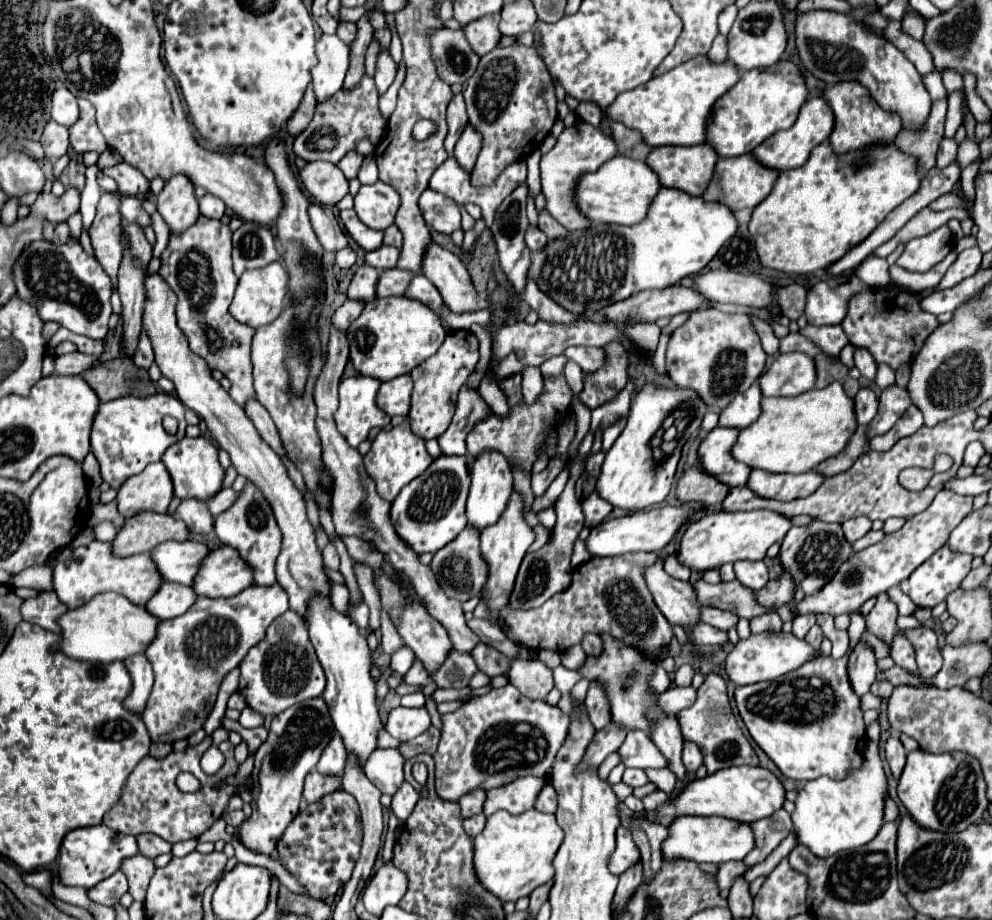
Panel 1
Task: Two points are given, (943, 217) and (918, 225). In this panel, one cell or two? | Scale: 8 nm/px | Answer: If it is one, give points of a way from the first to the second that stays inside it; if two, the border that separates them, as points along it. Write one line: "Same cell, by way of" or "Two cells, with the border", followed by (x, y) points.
Same cell, by way of (929, 219)

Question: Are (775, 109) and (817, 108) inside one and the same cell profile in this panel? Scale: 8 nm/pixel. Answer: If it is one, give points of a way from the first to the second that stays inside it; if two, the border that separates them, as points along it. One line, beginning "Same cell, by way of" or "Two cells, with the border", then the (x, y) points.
Two cells, with the border (753, 153), (757, 146), (760, 146), (767, 138), (771, 138), (773, 134), (781, 130), (789, 130), (797, 121), (801, 108), (808, 100)

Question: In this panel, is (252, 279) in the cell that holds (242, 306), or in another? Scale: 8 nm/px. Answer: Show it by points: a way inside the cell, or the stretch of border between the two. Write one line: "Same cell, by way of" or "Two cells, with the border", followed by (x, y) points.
Same cell, by way of (243, 292)

